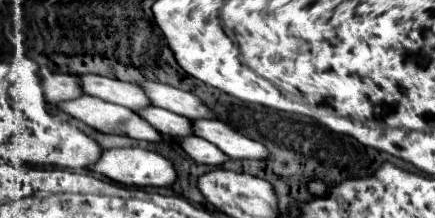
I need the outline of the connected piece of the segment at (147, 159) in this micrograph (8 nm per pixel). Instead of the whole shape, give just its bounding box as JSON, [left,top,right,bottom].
[90,147,176,187]

